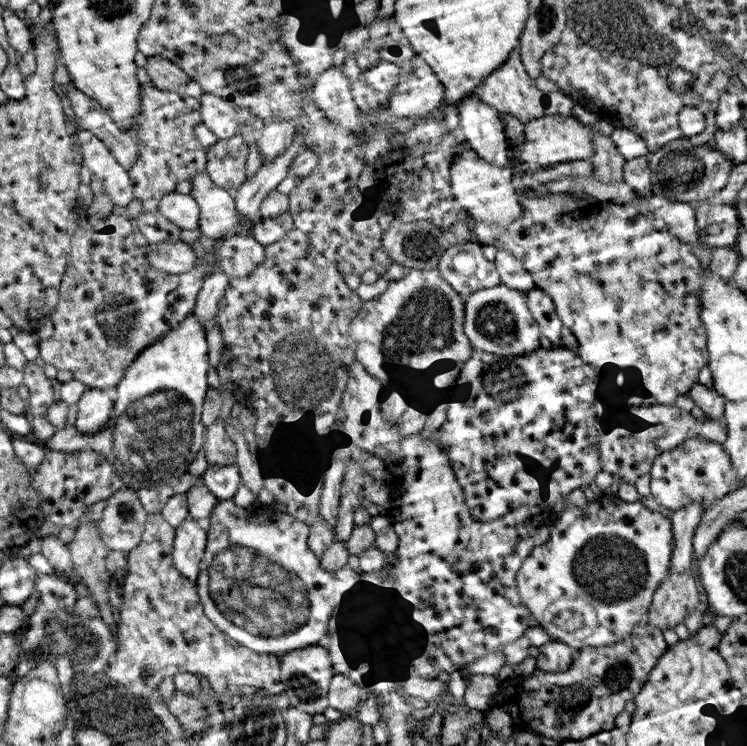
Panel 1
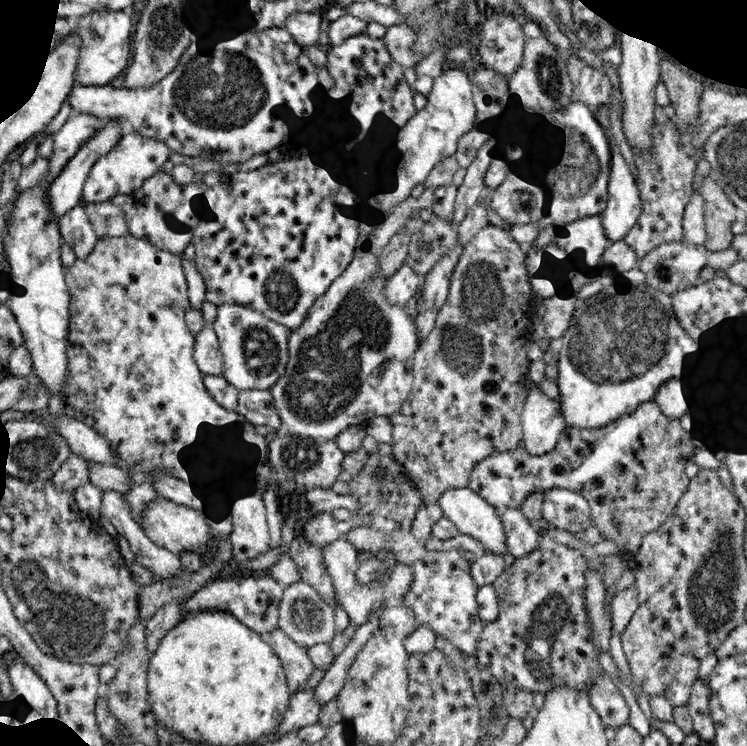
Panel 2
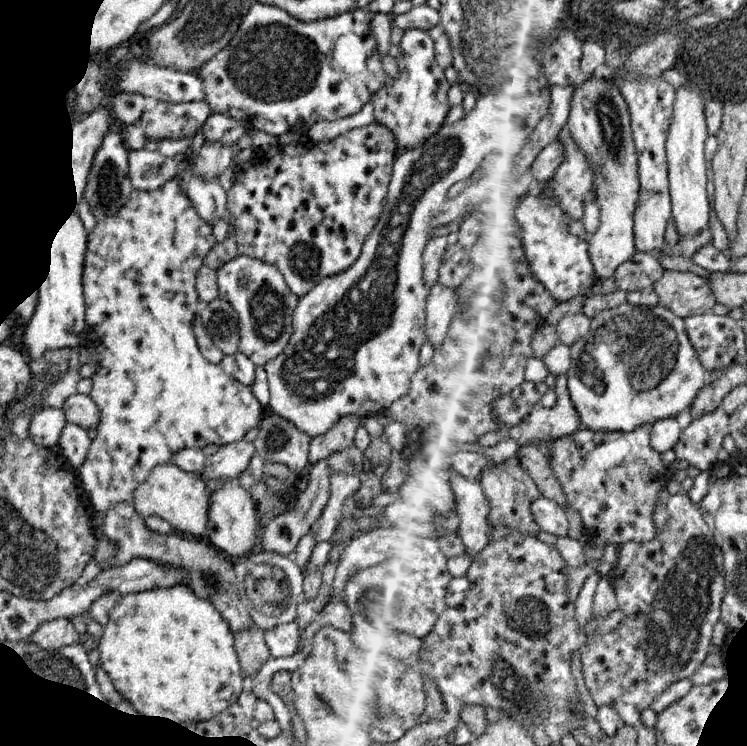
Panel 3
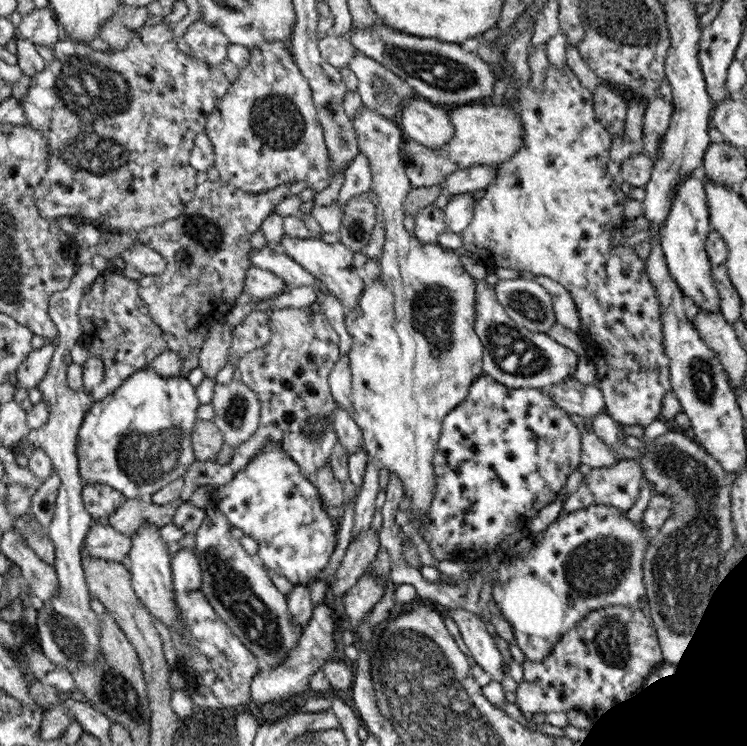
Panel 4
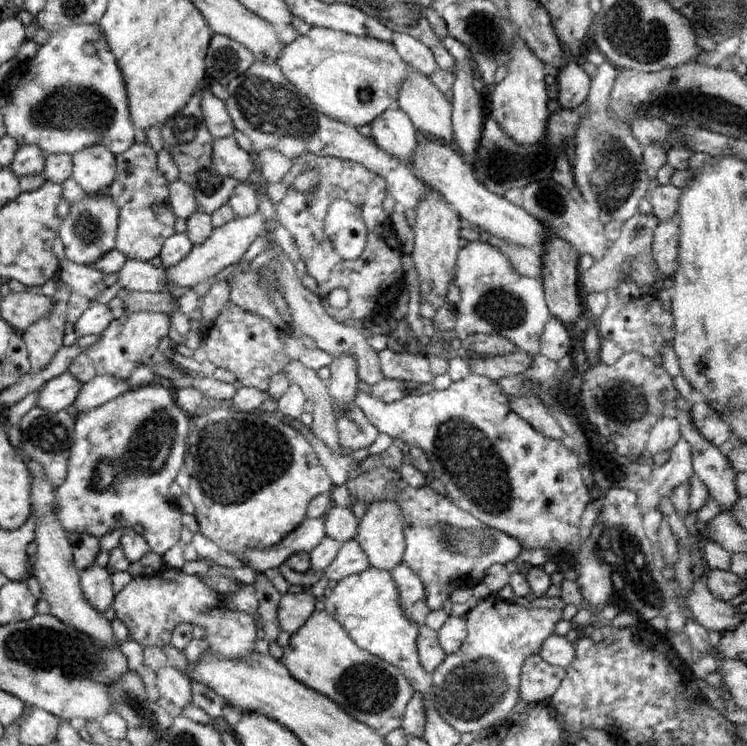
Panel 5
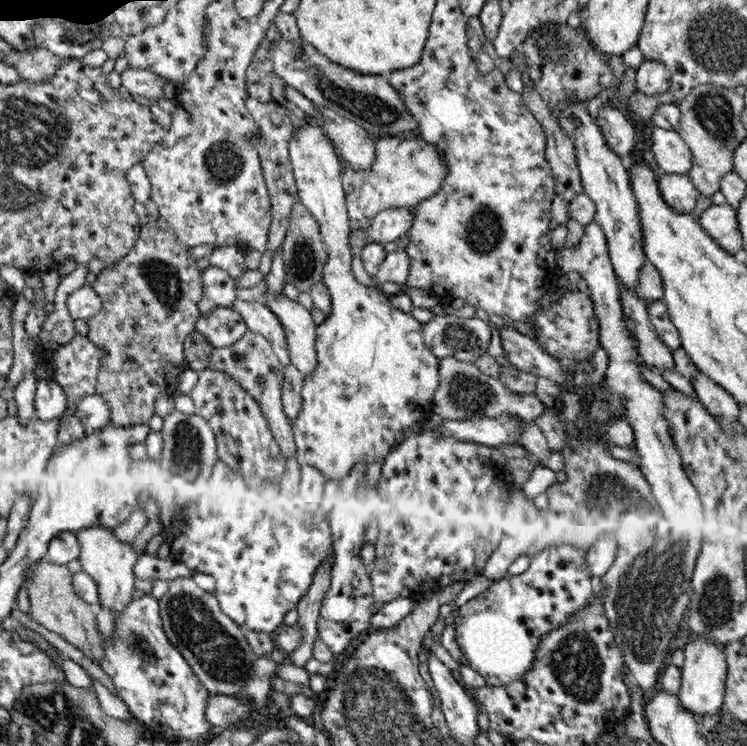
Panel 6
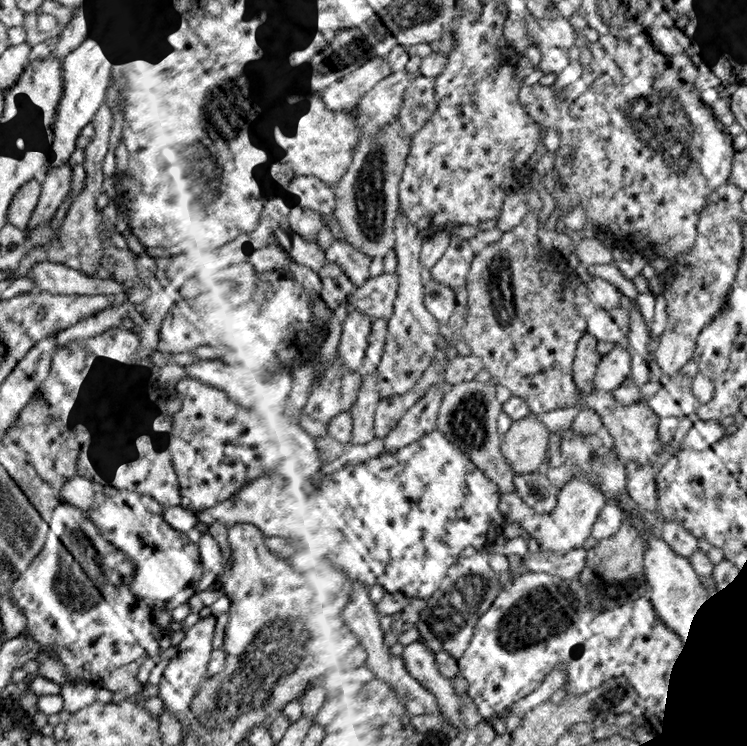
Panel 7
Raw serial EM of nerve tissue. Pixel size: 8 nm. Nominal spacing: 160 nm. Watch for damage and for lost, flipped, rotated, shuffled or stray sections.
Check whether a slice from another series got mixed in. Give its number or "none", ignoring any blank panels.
5

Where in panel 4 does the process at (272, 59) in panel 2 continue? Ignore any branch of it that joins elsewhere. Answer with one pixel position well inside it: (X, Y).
(592, 558)

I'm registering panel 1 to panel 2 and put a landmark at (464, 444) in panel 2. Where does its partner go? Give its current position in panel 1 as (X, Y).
(275, 294)

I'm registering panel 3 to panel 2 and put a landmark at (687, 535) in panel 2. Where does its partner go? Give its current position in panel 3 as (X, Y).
(659, 563)

